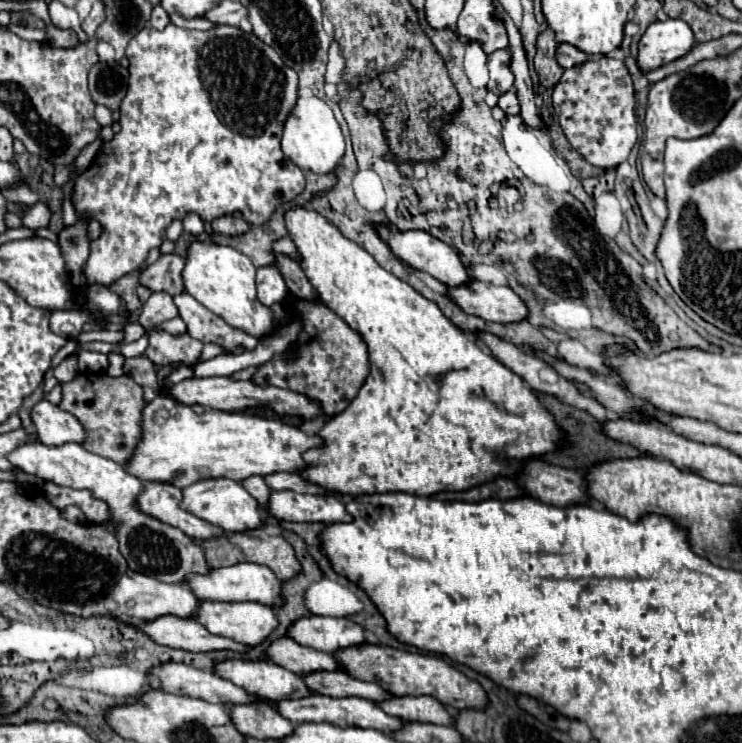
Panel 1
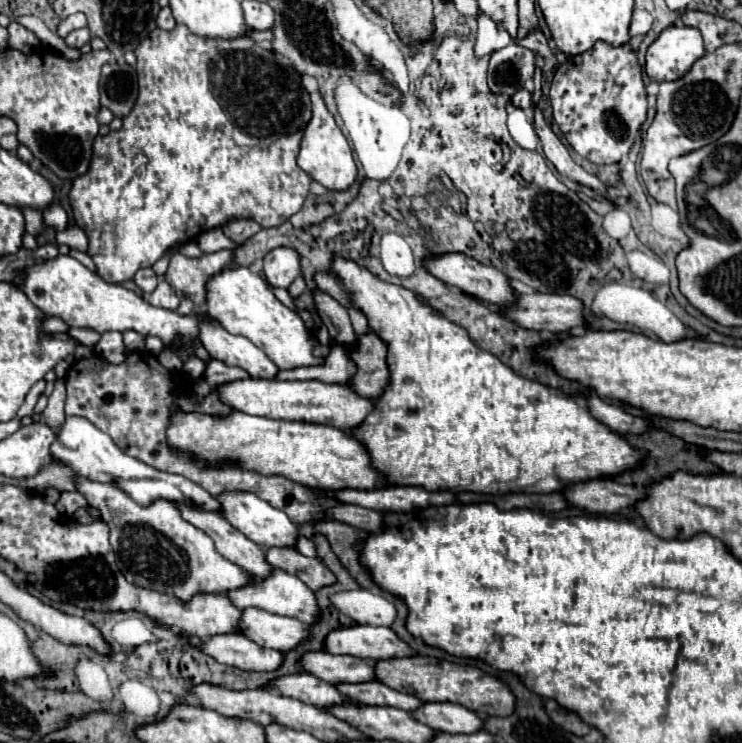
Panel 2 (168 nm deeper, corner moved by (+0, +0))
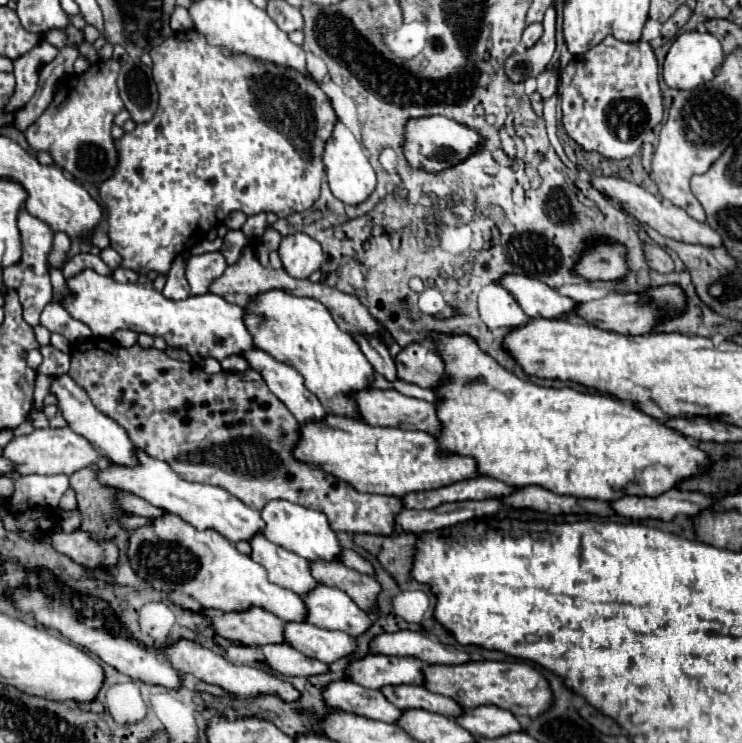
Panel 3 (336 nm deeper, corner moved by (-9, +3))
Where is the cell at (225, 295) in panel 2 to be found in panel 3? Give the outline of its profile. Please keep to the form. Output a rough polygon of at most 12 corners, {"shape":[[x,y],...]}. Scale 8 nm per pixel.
{"shape":[[269,290],[249,302],[255,346],[291,364],[327,412],[375,368],[321,302]]}

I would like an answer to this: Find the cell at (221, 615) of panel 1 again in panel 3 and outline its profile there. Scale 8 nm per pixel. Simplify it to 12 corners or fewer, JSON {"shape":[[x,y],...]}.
{"shape":[[287,622],[285,642],[331,664],[357,650],[349,634]]}

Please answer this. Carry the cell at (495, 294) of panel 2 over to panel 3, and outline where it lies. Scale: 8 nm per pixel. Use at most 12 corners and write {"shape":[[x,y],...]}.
{"shape":[[535,278],[499,284],[531,318],[561,320],[579,306]]}

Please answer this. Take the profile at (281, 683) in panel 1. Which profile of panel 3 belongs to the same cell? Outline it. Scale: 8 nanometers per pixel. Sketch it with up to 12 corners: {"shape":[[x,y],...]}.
{"shape":[[351,680],[331,682],[323,692],[331,708],[369,720],[397,722],[381,690]]}

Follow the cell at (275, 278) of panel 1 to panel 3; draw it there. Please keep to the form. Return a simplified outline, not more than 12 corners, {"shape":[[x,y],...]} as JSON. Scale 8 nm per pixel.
{"shape":[[303,232],[285,236],[287,274],[309,278],[323,262],[321,244]]}

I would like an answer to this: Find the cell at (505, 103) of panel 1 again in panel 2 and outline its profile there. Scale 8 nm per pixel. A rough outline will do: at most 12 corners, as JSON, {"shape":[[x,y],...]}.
{"shape":[[520,89],[512,95],[512,105],[520,109],[532,107],[532,95]]}

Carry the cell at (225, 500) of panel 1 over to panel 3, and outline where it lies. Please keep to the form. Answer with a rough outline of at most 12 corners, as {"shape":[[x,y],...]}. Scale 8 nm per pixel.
{"shape":[[273,500],[263,536],[307,558],[343,552],[323,512]]}

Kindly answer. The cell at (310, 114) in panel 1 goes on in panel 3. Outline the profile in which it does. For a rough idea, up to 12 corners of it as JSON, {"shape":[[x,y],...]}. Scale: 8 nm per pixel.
{"shape":[[335,126],[323,162],[335,198],[361,204],[375,170],[347,126]]}

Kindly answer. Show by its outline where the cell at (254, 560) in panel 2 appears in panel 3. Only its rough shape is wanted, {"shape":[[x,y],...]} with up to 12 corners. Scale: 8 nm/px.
{"shape":[[253,536],[251,558],[301,598],[319,584],[311,562]]}

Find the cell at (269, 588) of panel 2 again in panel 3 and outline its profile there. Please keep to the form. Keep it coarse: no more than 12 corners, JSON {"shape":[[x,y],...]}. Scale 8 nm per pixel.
{"shape":[[319,584],[307,622],[357,638],[373,624],[339,588]]}

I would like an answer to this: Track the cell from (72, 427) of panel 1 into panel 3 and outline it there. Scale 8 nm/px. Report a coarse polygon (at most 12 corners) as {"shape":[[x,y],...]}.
{"shape":[[139,452],[103,484],[141,496],[231,542],[263,530],[257,510],[223,488],[179,478]]}

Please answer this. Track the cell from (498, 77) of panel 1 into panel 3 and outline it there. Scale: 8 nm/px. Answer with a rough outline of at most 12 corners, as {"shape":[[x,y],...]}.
{"shape":[[551,4],[545,32],[533,48],[521,48],[505,60],[509,80],[541,74],[555,52],[557,12]]}

